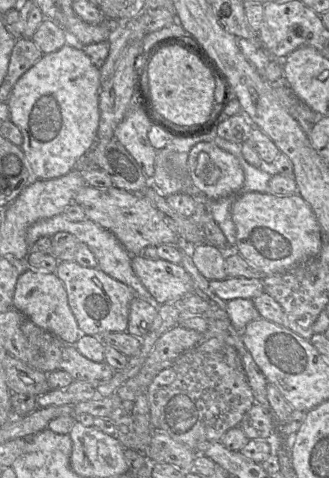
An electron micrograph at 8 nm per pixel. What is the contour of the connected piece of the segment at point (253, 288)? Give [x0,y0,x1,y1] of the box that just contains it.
[209,277,264,302]

